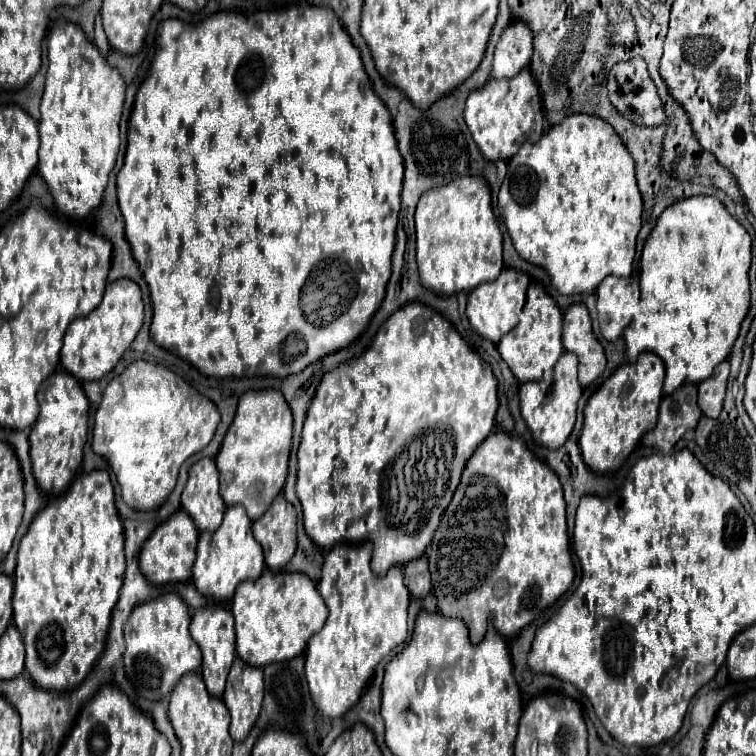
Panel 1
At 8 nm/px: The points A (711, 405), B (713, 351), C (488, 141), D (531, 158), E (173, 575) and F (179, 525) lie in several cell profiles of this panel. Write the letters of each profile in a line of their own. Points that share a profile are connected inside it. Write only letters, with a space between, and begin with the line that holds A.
A
B
C
D
E F

